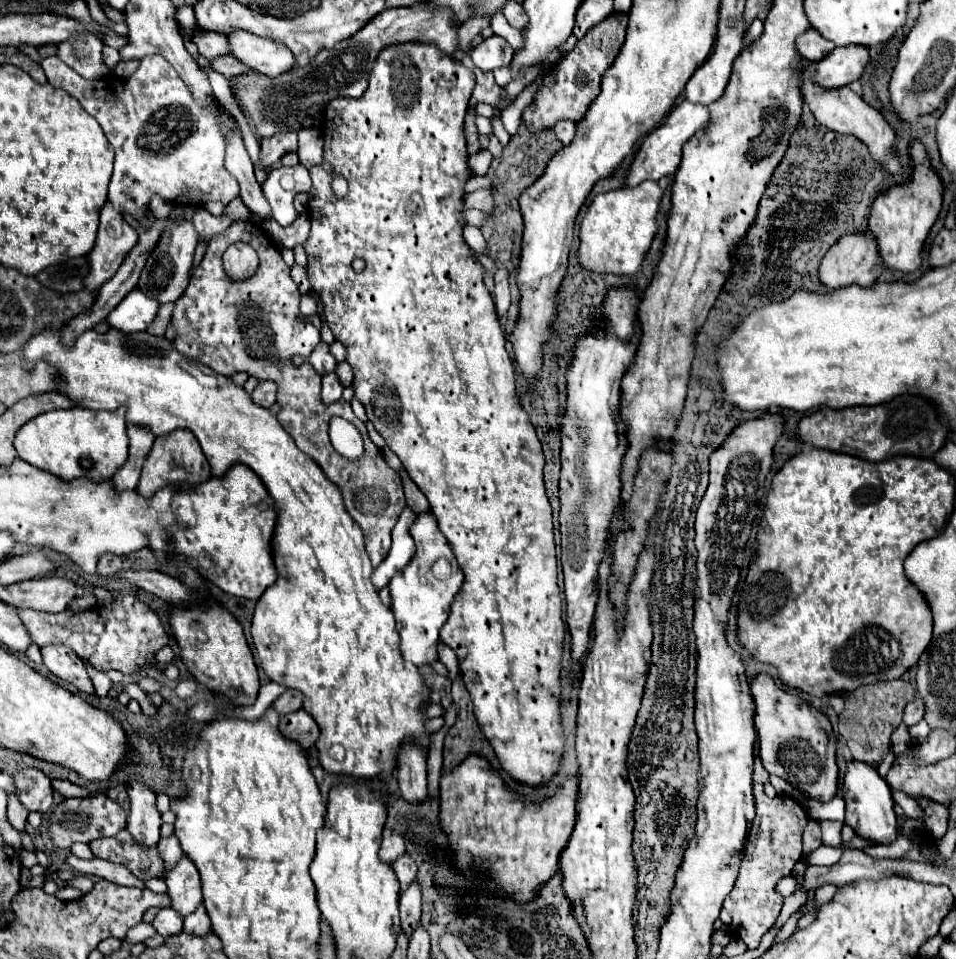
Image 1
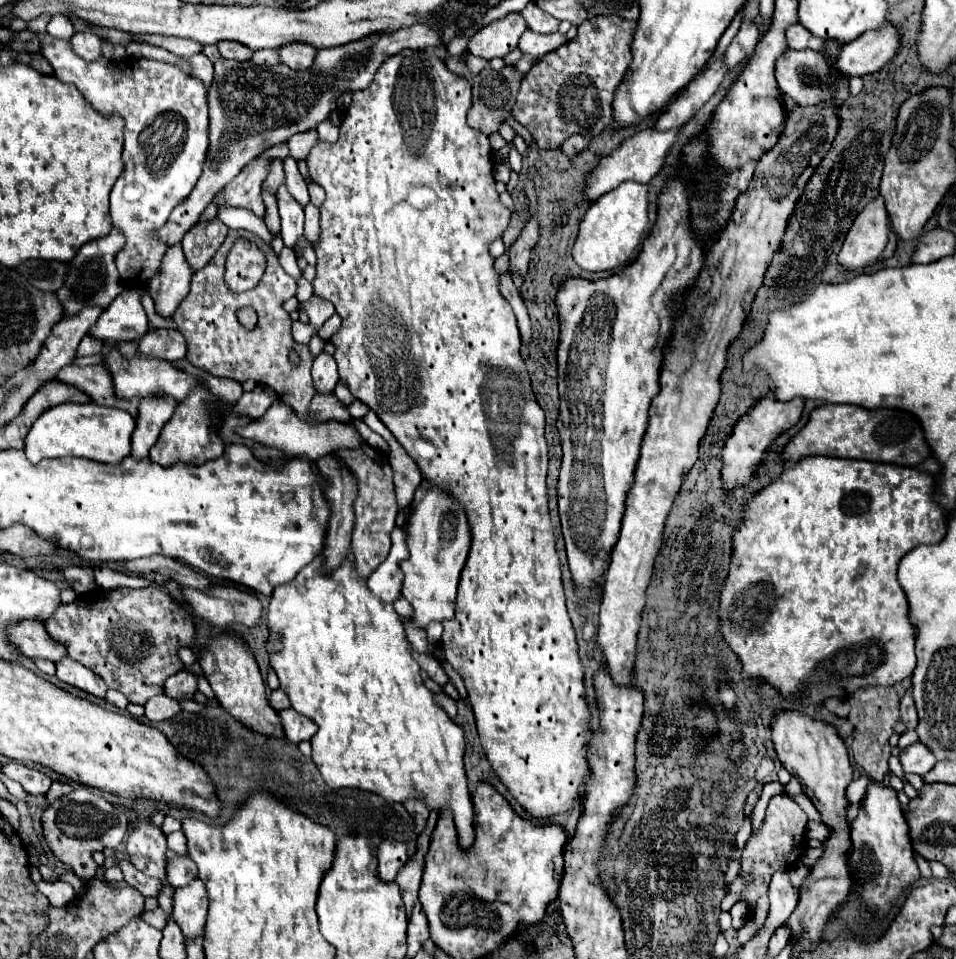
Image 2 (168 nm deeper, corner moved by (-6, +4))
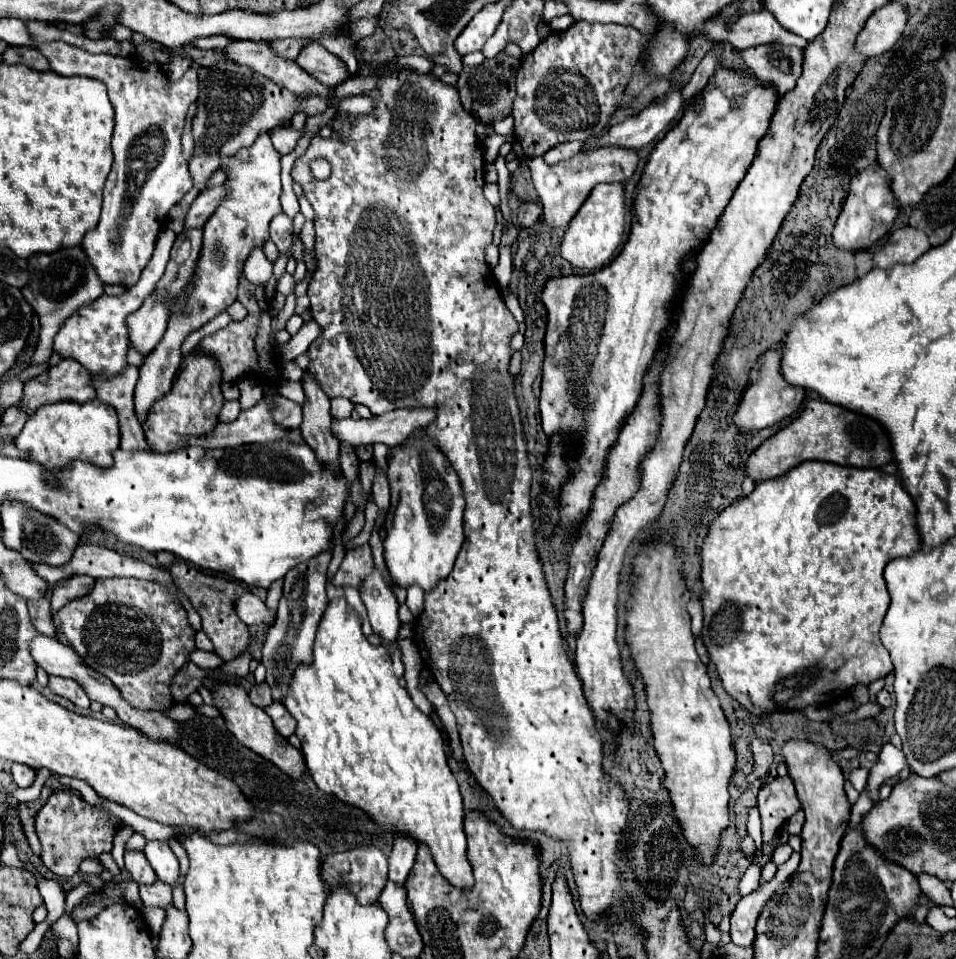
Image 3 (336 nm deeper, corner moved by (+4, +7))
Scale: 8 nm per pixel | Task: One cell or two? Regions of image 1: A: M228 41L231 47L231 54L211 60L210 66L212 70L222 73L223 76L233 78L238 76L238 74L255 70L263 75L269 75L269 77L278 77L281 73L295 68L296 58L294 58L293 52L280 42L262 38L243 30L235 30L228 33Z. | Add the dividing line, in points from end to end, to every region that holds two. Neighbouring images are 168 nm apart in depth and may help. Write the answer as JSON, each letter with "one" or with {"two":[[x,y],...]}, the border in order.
{"A":{"two":[[230,54],[235,55],[251,69]]}}

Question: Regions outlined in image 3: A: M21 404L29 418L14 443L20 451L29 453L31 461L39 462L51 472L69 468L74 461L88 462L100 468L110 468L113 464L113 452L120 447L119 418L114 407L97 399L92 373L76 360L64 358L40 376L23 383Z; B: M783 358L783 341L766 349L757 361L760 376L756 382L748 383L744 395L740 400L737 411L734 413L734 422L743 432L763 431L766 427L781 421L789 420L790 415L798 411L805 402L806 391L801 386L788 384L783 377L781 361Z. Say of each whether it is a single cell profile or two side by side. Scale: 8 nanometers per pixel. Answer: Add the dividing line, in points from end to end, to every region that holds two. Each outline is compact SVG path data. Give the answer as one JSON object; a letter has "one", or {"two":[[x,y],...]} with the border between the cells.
{"A":{"two":[[96,399],[84,402],[59,399],[41,405],[29,417]]},"B":"one"}

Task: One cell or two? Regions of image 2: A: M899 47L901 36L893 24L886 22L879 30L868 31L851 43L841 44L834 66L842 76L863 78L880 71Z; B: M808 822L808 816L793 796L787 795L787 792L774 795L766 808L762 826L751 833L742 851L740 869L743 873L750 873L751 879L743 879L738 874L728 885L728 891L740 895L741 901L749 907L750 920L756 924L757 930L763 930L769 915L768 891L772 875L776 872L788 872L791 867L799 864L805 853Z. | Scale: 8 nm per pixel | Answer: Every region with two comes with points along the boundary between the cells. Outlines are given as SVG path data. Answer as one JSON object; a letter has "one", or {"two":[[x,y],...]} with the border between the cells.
{"A":"one","B":"one"}

